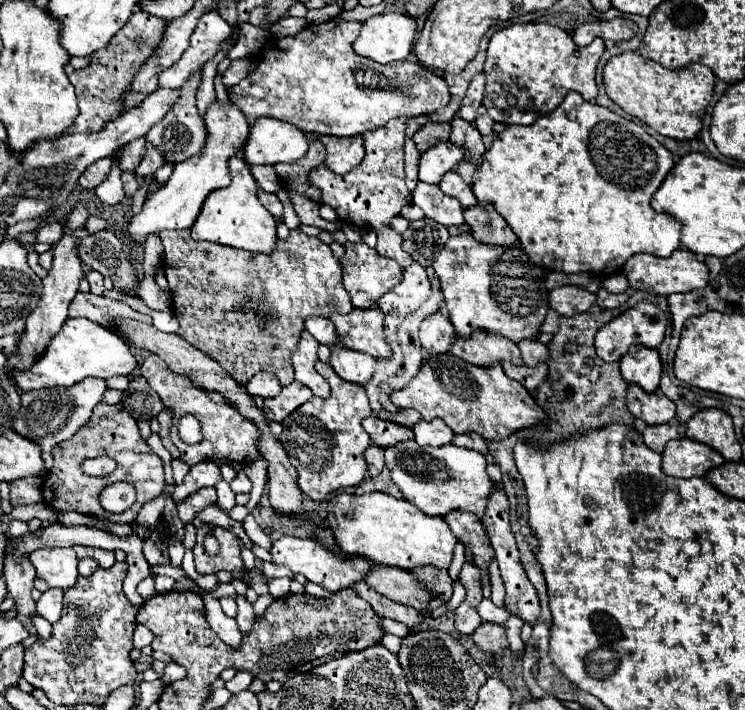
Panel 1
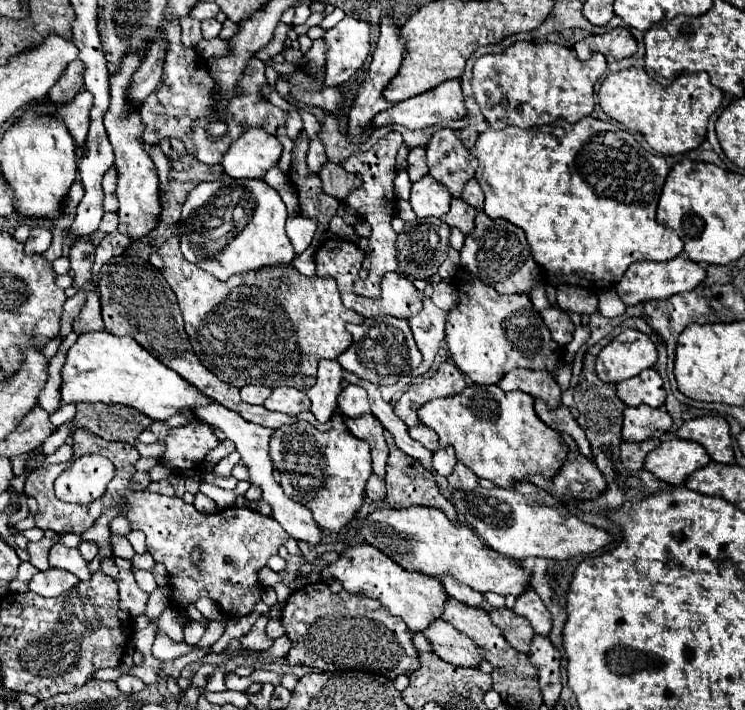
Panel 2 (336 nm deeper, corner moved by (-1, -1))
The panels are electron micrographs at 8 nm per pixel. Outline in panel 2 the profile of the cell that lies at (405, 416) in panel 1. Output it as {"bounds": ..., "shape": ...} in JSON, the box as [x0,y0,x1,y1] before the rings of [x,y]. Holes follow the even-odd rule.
{"bounds":[409,425,439,451],"shape":[[[415,425],[415,427],[409,427],[409,435],[411,439],[419,441],[423,447],[427,447],[429,451],[433,449],[439,449],[439,439],[437,439],[437,433],[433,433],[433,429],[425,427],[425,425]]]}

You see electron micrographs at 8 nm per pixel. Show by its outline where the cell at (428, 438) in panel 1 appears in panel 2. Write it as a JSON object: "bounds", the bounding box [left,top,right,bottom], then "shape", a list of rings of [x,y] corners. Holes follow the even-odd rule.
{"bounds":[433,447,457,477],"shape":[[[445,447],[445,449],[437,449],[433,451],[433,469],[447,477],[451,471],[453,471],[453,465],[457,463],[457,457],[455,457],[455,451],[451,447]]]}

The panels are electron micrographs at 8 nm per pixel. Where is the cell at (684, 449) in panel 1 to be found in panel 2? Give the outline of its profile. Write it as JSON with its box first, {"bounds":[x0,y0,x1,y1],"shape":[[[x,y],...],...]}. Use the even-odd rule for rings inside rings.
{"bounds":[645,437,711,485],"shape":[[[673,437],[671,441],[663,441],[657,449],[653,449],[647,459],[645,459],[645,469],[651,471],[657,479],[669,483],[669,485],[681,485],[685,483],[685,479],[695,471],[695,469],[701,469],[705,465],[711,463],[711,457],[709,453],[705,451],[703,445],[697,445],[695,441],[687,441],[687,439],[679,439],[679,437]]]}

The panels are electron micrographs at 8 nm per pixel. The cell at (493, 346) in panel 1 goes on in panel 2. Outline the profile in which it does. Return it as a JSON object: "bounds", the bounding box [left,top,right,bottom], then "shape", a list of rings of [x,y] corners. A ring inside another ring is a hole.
{"bounds":[499,369,561,407],"shape":[[[513,369],[499,381],[499,387],[503,391],[521,389],[533,397],[547,401],[549,407],[557,407],[561,403],[561,387],[549,371]]]}

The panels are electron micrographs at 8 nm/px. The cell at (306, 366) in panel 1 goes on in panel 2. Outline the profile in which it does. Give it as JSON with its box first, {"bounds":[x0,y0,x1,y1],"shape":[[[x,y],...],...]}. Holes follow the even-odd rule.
{"bounds":[305,359,343,423],"shape":[[[321,359],[315,385],[305,389],[307,397],[311,399],[311,413],[321,423],[327,423],[337,409],[337,395],[341,393],[341,373],[343,369],[337,361]]]}

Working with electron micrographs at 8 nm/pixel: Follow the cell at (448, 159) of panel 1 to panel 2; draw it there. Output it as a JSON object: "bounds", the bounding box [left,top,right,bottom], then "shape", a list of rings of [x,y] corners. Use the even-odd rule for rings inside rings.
{"bounds":[409,175,451,217],"shape":[[[425,175],[423,179],[413,183],[409,203],[417,217],[441,217],[449,211],[451,195],[445,185],[433,181],[431,175]]]}

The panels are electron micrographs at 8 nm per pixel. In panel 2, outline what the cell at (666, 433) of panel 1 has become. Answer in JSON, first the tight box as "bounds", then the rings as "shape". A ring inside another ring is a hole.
{"bounds":[621,439,659,469],"shape":[[[645,439],[641,443],[629,443],[623,441],[621,443],[621,461],[625,461],[627,469],[643,469],[643,461],[647,457],[647,453],[651,453],[655,447],[659,447],[659,439]]]}

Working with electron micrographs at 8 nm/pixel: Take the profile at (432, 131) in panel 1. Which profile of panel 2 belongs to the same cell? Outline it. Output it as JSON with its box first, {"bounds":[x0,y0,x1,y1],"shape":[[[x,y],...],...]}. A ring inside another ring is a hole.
{"bounds":[407,147,427,181],"shape":[[[413,147],[407,157],[407,173],[411,181],[421,179],[427,175],[427,159],[425,159],[425,147]]]}

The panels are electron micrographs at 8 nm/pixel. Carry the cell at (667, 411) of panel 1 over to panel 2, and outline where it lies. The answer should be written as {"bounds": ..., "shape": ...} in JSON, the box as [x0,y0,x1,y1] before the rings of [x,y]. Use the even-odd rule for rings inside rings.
{"bounds":[623,405,673,441],"shape":[[[649,405],[627,407],[623,413],[623,439],[643,441],[649,437],[661,437],[673,425],[673,419],[665,409],[653,409]]]}

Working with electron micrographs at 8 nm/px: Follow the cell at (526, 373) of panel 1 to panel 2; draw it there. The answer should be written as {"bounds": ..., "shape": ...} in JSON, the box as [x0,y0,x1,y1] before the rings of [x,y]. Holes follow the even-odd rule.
{"bounds":[535,401,591,459],"shape":[[[535,401],[535,411],[537,411],[537,415],[541,417],[541,421],[543,421],[545,425],[549,425],[551,429],[569,433],[569,435],[577,441],[579,451],[581,451],[585,457],[589,457],[589,459],[591,459],[589,441],[587,441],[585,433],[581,431],[581,427],[577,425],[577,421],[573,419],[573,415],[571,415],[569,407],[561,405],[561,407],[557,407],[557,409],[549,409],[549,405],[547,405],[547,403],[543,403],[543,401]]]}

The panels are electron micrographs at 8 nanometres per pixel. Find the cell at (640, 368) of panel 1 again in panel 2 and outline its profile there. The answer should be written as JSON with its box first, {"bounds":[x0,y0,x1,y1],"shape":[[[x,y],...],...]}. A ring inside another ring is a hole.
{"bounds":[617,369,665,407],"shape":[[[645,369],[633,379],[625,379],[617,383],[617,395],[625,405],[651,405],[651,407],[661,407],[665,403],[665,389],[663,389],[663,379],[659,377],[657,369]]]}

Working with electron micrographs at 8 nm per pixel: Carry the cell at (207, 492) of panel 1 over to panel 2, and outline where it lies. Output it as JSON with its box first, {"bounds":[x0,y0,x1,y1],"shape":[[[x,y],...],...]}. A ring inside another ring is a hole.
{"bounds":[193,493,219,513],"shape":[[[203,493],[195,495],[195,503],[193,505],[197,507],[199,513],[217,513],[219,511],[219,505],[213,499],[209,499],[207,495],[203,495]]]}

